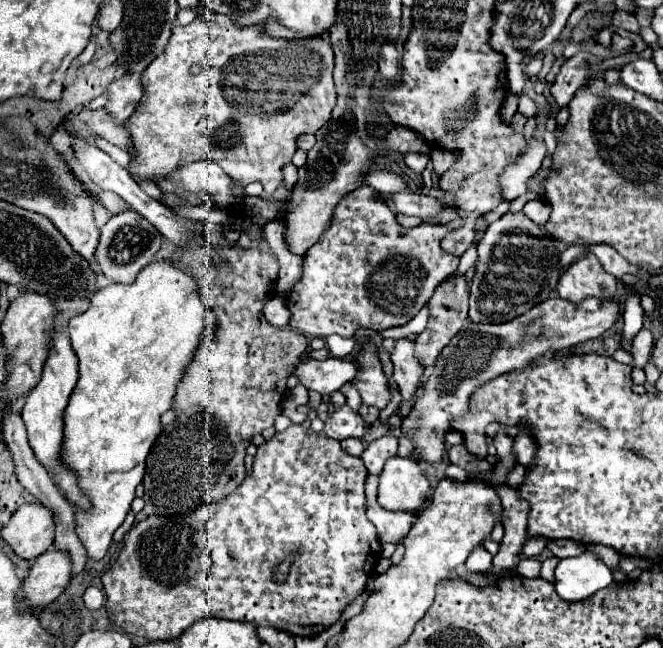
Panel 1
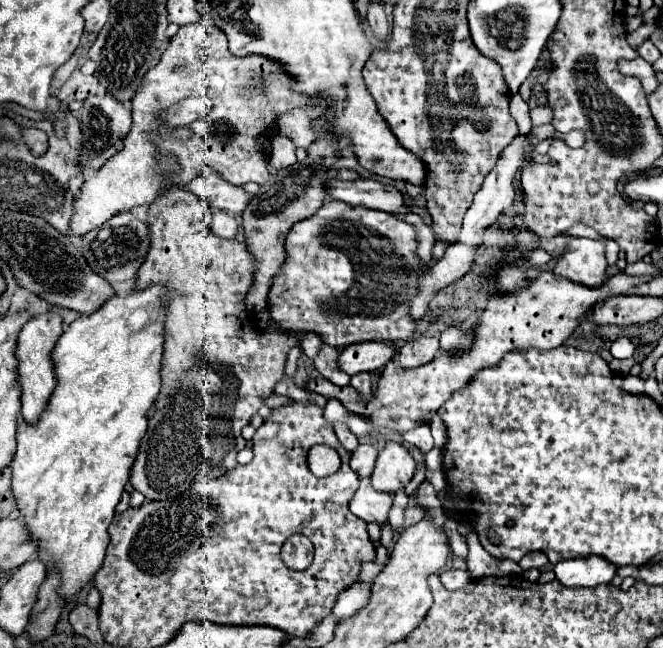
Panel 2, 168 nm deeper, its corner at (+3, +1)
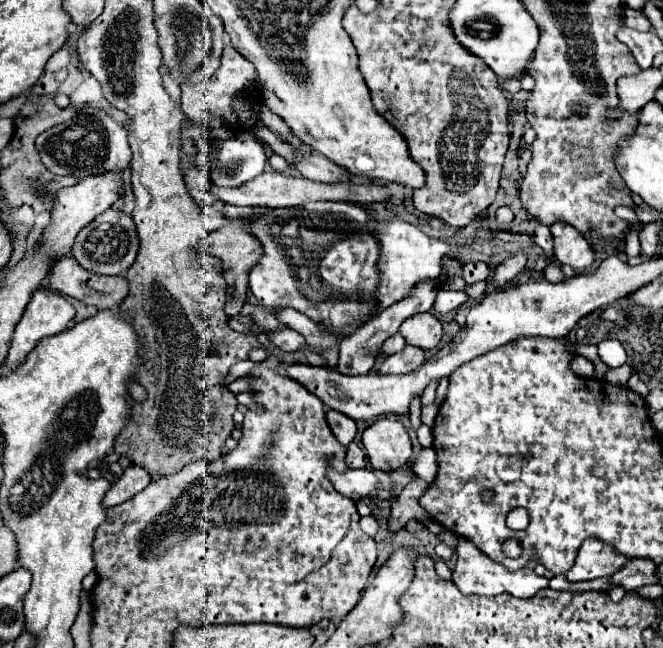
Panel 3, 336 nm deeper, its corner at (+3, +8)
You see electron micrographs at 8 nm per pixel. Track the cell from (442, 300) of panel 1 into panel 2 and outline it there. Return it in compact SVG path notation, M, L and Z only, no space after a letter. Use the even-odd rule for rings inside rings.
M414 337L412 341L404 343L398 349L398 363L404 369L414 369L414 367L430 363L436 357L438 351L440 351L438 339L434 339L434 337Z

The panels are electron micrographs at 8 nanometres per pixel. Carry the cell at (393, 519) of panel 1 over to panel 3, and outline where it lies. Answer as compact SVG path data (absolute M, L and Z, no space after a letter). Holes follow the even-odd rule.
M360 468L360 470L348 470L344 474L334 474L334 470L328 470L326 476L330 478L330 482L334 484L334 488L354 500L354 502L360 502L360 500L366 500L372 492L378 490L380 482L376 478L376 474L370 470L370 468Z

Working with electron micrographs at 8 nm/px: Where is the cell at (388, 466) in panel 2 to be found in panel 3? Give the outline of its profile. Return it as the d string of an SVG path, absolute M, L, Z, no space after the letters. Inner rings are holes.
M390 418L376 420L364 430L362 442L374 470L382 472L400 470L412 456L408 430L398 420Z

